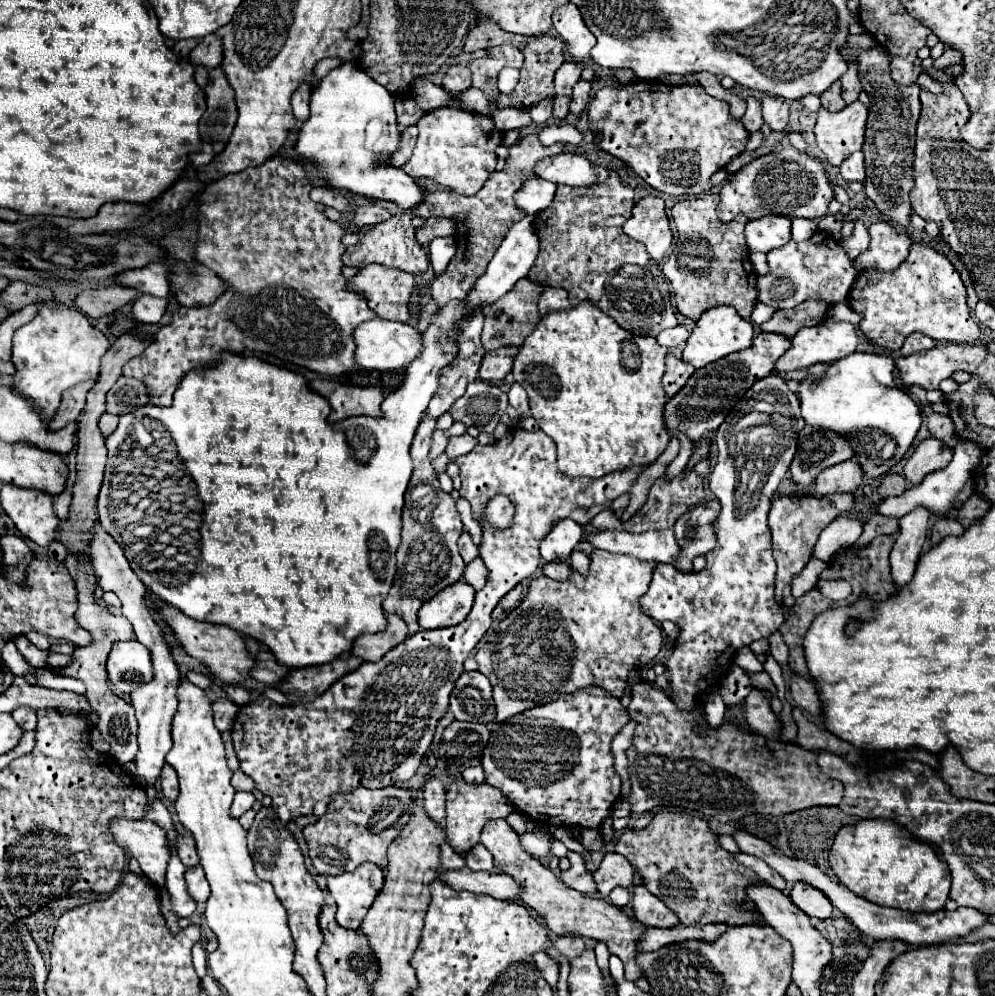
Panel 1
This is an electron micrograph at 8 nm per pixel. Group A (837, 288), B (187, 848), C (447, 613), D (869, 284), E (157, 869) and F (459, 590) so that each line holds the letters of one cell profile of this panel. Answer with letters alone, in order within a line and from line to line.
A
B
C F
D
E

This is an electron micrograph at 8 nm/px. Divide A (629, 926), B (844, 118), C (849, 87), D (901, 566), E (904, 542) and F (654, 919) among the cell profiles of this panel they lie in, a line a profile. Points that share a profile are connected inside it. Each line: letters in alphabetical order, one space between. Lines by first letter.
A
B
C
D E
F

